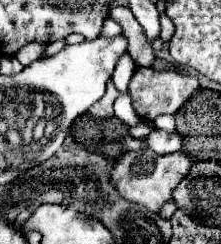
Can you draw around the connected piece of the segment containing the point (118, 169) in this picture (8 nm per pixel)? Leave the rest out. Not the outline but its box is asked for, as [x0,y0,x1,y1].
[112,151,192,213]

